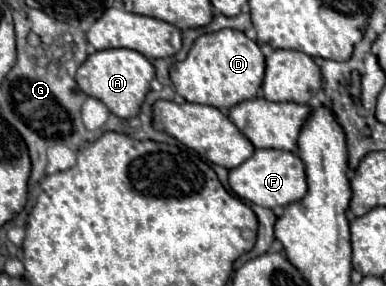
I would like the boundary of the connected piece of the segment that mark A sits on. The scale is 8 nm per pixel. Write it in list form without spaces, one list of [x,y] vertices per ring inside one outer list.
[[[105,49],[95,51],[87,57],[87,61],[77,71],[77,85],[83,93],[89,97],[95,97],[107,105],[107,109],[121,117],[137,117],[141,111],[141,103],[145,101],[145,95],[151,89],[151,79],[155,77],[155,69],[151,61],[133,49]]]

